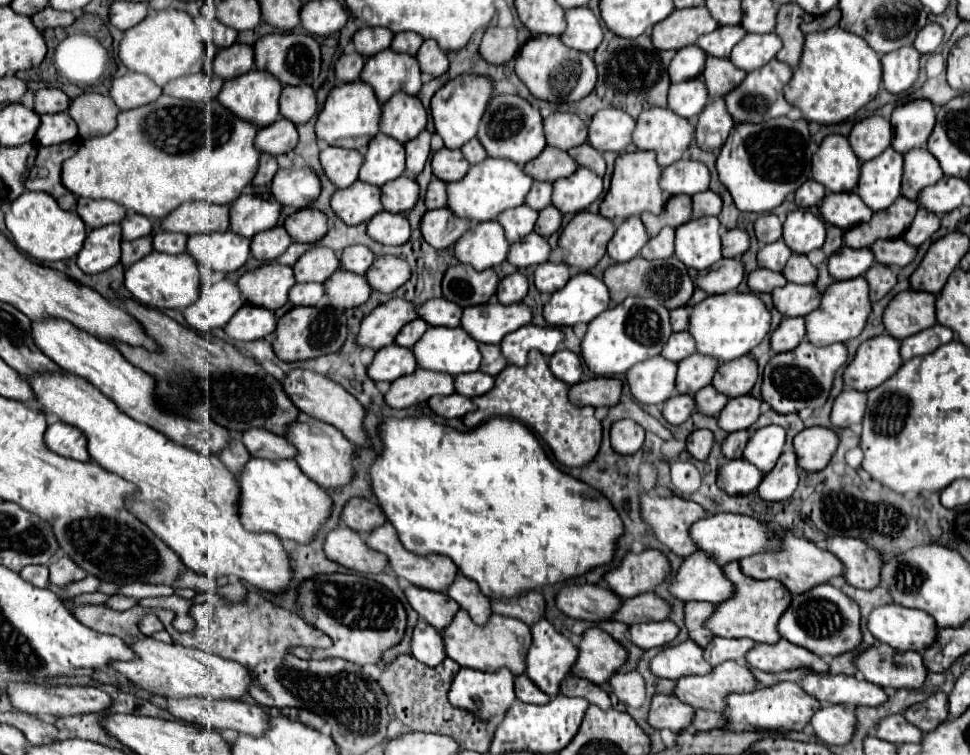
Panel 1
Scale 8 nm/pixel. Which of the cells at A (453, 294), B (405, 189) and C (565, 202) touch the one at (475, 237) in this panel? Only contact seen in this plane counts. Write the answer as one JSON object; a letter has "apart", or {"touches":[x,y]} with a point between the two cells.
{"A":{"touches":[474,267]},"B":"apart","C":"apart"}

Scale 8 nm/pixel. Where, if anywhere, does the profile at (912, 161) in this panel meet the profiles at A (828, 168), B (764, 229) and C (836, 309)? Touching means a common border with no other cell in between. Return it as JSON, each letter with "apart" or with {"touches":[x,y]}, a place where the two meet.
{"A":"apart","B":"apart","C":"apart"}

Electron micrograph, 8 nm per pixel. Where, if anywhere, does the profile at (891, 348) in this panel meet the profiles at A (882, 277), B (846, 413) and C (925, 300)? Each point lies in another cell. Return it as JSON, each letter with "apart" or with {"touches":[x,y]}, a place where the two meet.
{"A":"apart","B":{"touches":[855,390]},"C":{"touches":[893,336]}}

